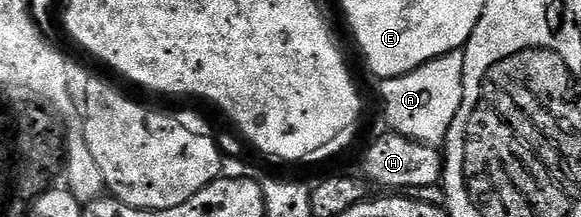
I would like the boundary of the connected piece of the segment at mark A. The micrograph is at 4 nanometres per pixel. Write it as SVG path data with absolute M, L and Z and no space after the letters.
M464 51L449 52L421 64L406 76L392 76L381 81L382 100L386 103L386 120L400 136L421 144L442 146L460 110L464 82Z

